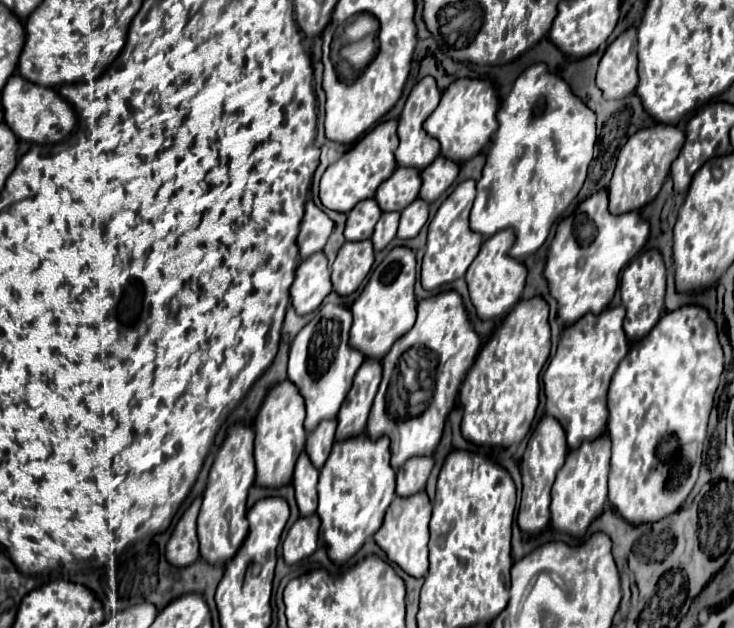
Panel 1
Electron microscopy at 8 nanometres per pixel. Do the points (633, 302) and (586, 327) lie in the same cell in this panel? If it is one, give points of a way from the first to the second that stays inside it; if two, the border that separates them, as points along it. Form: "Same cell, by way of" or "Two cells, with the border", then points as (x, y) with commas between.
Two cells, with the border (622, 306), (624, 306), (625, 309), (625, 319), (623, 322), (623, 328), (626, 332), (626, 337), (629, 339), (630, 343)

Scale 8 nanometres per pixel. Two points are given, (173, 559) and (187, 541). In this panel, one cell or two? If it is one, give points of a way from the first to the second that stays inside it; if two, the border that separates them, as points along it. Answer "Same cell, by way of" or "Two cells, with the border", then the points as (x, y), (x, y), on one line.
Same cell, by way of (176, 559)

